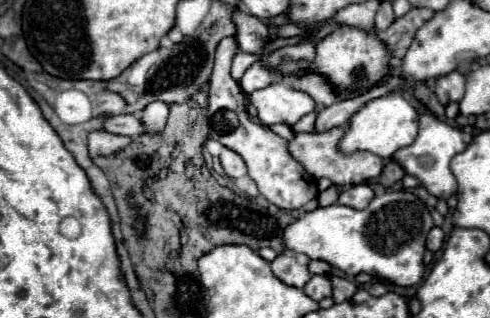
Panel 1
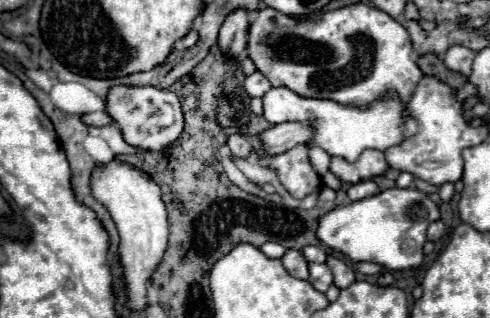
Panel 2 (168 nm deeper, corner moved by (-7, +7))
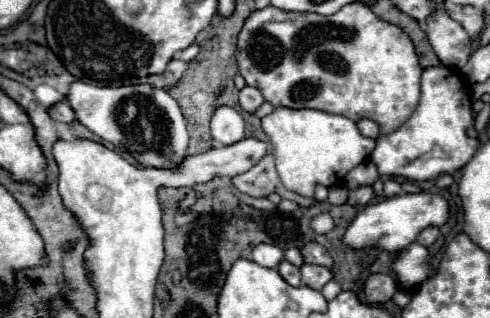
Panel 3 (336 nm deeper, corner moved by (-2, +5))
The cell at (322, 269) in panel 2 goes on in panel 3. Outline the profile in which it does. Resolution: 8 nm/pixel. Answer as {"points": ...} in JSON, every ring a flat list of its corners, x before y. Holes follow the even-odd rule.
{"points":[[303,264,301,266,301,276,303,276,303,284,307,284,313,290,321,290,333,278,333,272,325,266]]}

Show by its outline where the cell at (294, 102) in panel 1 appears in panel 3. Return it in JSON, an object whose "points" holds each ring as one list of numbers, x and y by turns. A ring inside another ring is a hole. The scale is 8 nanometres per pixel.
{"points":[[275,108,273,114,263,118,263,130,269,136,271,144,273,144,273,154,275,154,275,162,277,162,277,172,281,182,285,184,287,190,297,192,301,196,313,198,315,194,315,186,323,184,327,188,331,186,339,186,343,184,347,172,355,166,359,166,361,162,367,160,367,156,373,152,375,148,375,140,367,138,359,132,357,124,345,116,337,116,337,114,329,114,323,110,291,110,291,108]]}

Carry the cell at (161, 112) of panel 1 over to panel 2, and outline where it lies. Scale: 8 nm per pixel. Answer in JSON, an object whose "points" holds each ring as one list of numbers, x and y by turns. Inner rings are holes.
{"points":[[114,86,108,92,106,106,108,114,120,126,124,140,134,148,144,148,152,152,162,150,164,146,172,144,184,128,180,100,170,90,158,90,154,86]]}

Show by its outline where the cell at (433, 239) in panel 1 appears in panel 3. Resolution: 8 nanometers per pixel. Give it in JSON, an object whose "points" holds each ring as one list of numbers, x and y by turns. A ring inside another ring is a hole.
{"points":[[425,228,419,236,417,236,417,242,419,244,423,244,423,246,431,246,435,240,437,240,437,236,439,236,439,228]]}

